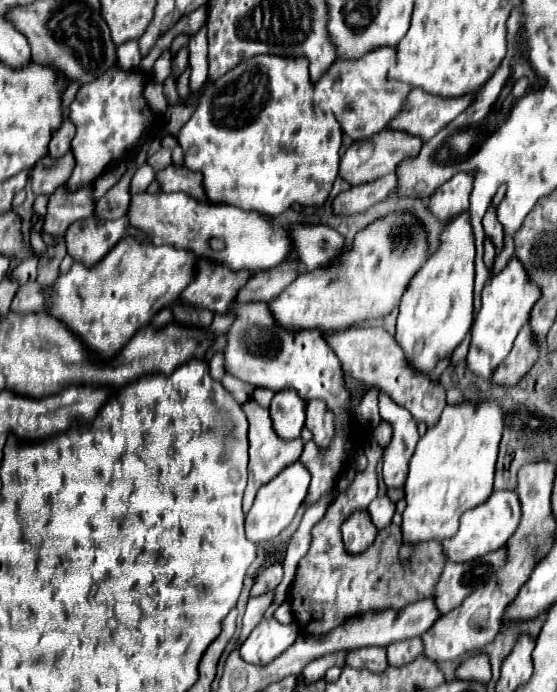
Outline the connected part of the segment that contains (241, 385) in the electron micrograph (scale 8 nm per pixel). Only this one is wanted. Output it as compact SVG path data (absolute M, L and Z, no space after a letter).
M223 376L221 384L223 384L225 390L229 390L229 392L233 394L233 398L235 398L239 404L243 404L245 400L251 398L251 392L253 392L253 386L251 386L251 384L245 384L245 382L241 382L241 380L237 380L237 378L231 378L231 376Z

